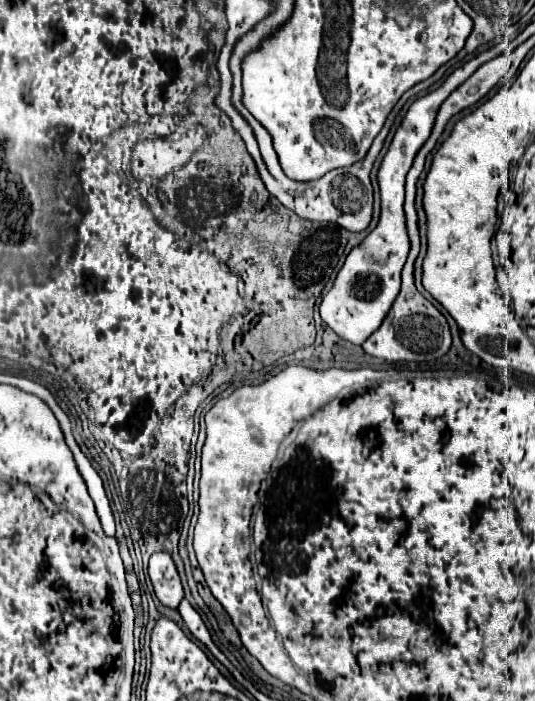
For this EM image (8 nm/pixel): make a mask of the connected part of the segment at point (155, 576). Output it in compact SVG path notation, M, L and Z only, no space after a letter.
M155 552L149 560L148 573L159 602L163 606L177 608L183 600L183 586L171 556L167 552Z

